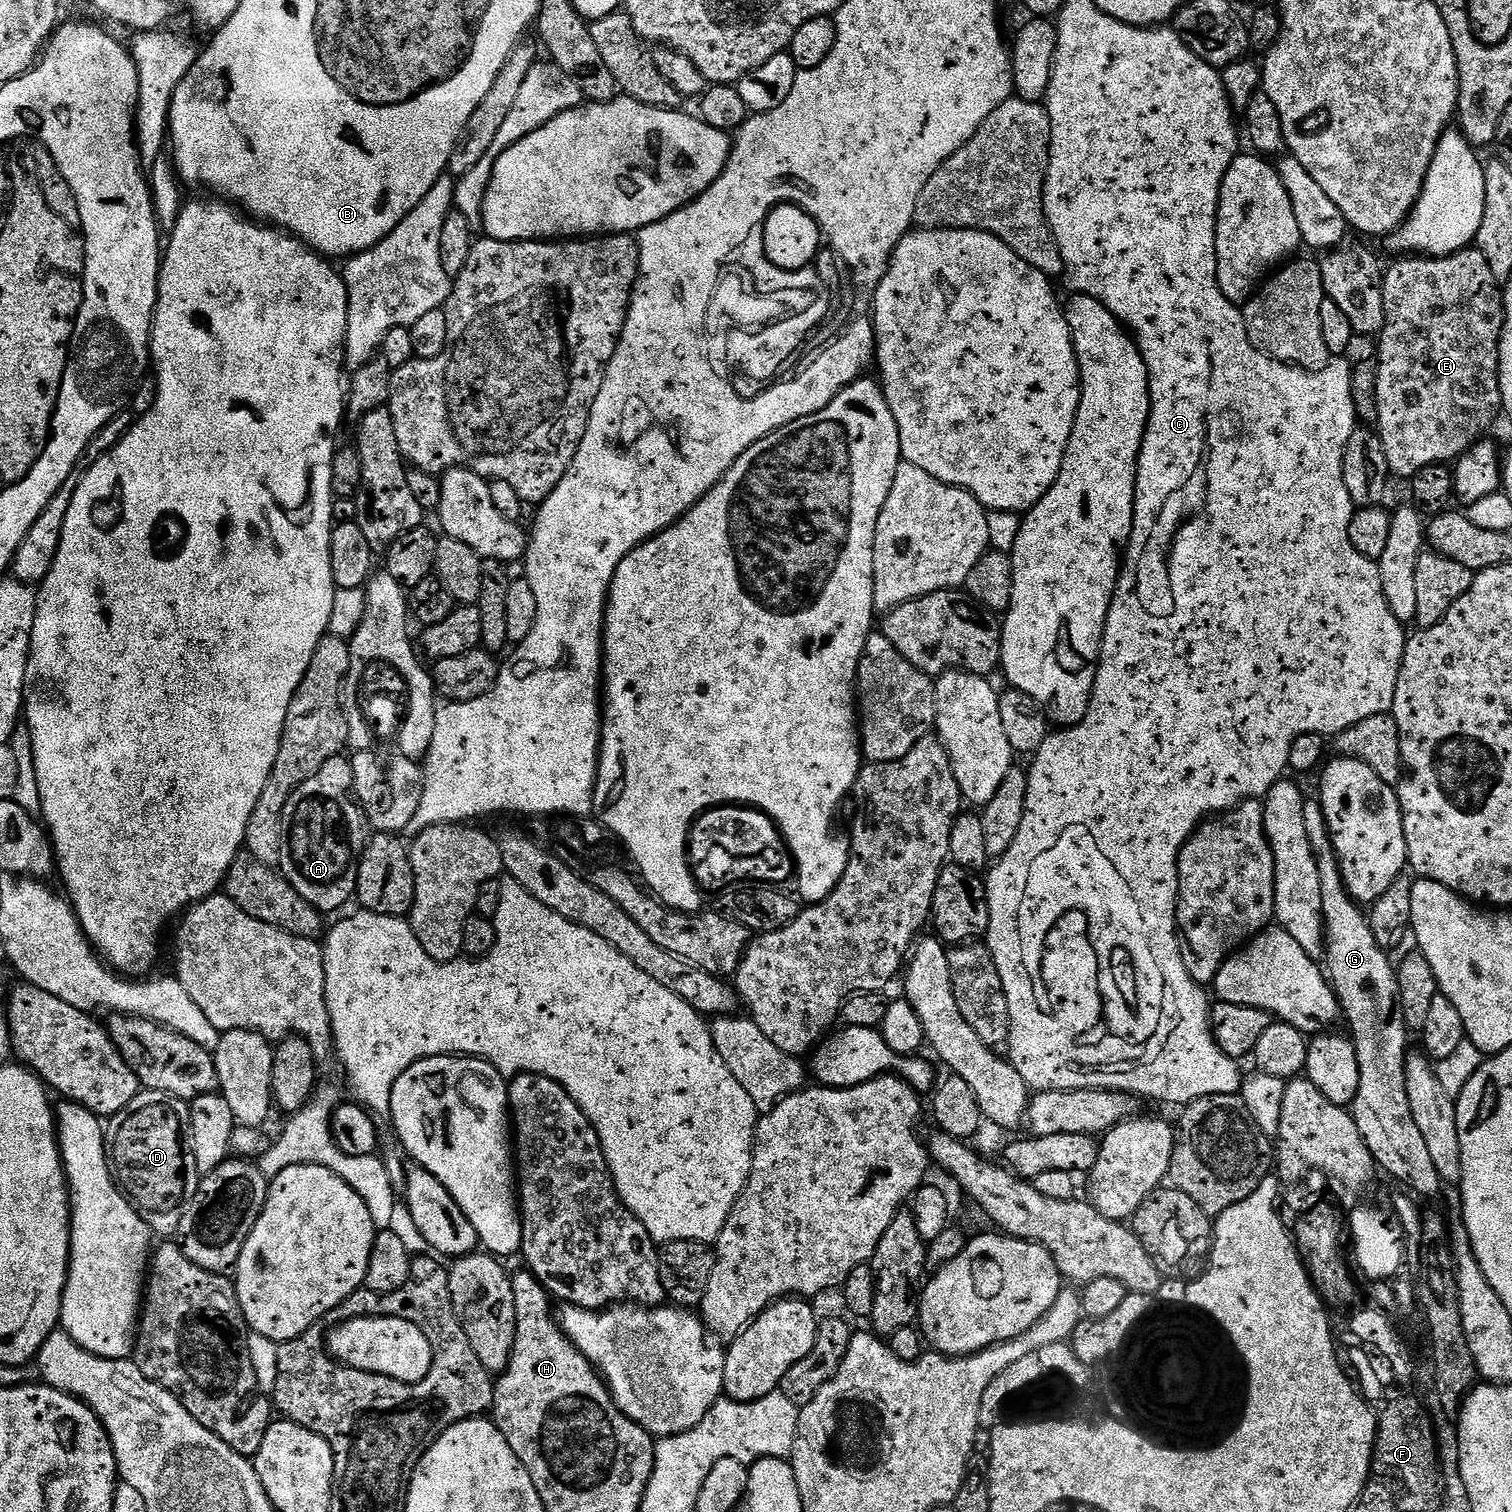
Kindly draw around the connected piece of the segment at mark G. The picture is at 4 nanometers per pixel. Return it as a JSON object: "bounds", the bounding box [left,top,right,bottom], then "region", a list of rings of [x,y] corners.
{"bounds":[1304,798,1442,1196],"region":[[[1312,798],[1304,805],[1306,814],[1306,834],[1310,838],[1310,846],[1318,862],[1318,882],[1322,882],[1322,914],[1324,915],[1324,934],[1326,937],[1326,975],[1332,990],[1340,1002],[1343,1019],[1348,1019],[1347,1031],[1356,1046],[1358,1058],[1358,1090],[1350,1111],[1358,1126],[1358,1134],[1366,1142],[1370,1154],[1376,1159],[1377,1169],[1389,1172],[1400,1184],[1409,1188],[1409,1193],[1417,1192],[1420,1196],[1436,1196],[1442,1189],[1442,1181],[1430,1158],[1429,1148],[1418,1130],[1410,1112],[1409,1095],[1406,1094],[1406,1058],[1410,1051],[1408,1039],[1410,1033],[1406,1026],[1406,1018],[1402,1014],[1402,998],[1398,994],[1398,978],[1389,953],[1378,946],[1378,938],[1374,938],[1374,930],[1370,928],[1368,912],[1352,899],[1344,878],[1340,873],[1340,864],[1336,861],[1336,851],[1332,848],[1332,839],[1328,833],[1328,823],[1324,817],[1324,808],[1319,799]]]}

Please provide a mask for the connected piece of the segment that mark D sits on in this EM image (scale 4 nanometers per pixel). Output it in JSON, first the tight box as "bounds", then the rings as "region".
{"bounds":[104,1090,202,1238],"region":[[[142,1090],[104,1129],[104,1149],[116,1184],[132,1208],[160,1238],[179,1233],[184,1210],[198,1190],[202,1173],[194,1162],[190,1104],[170,1094]]]}

